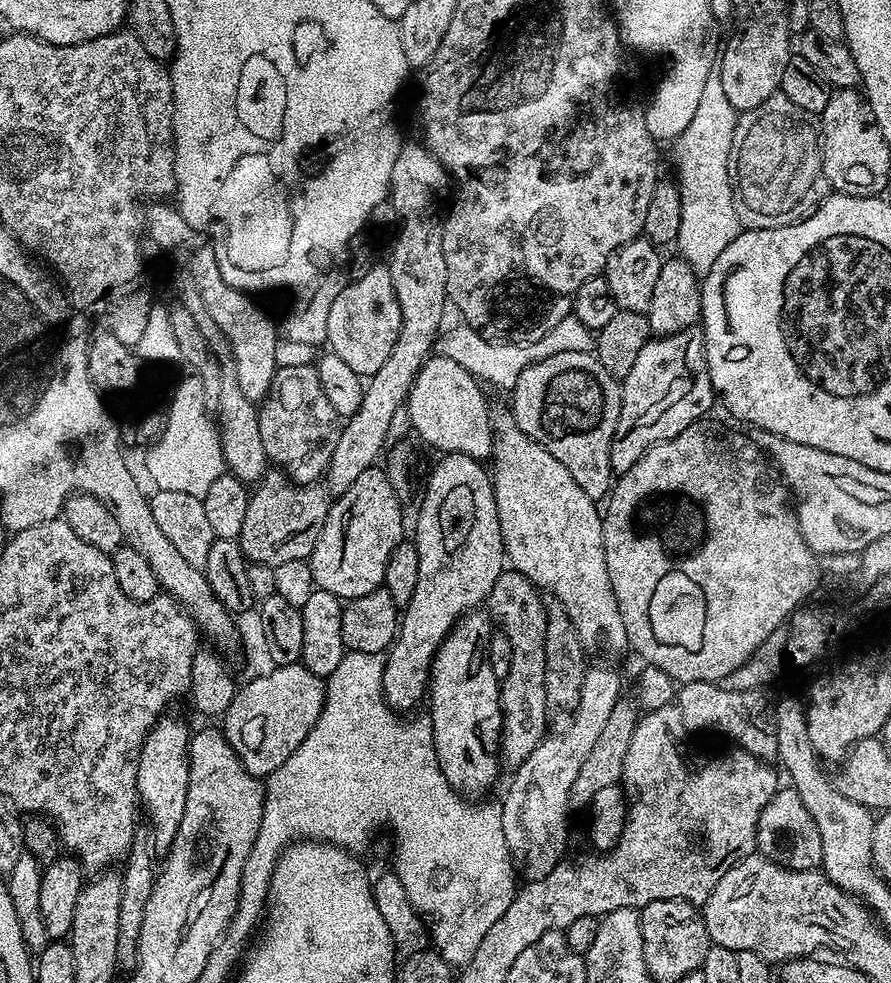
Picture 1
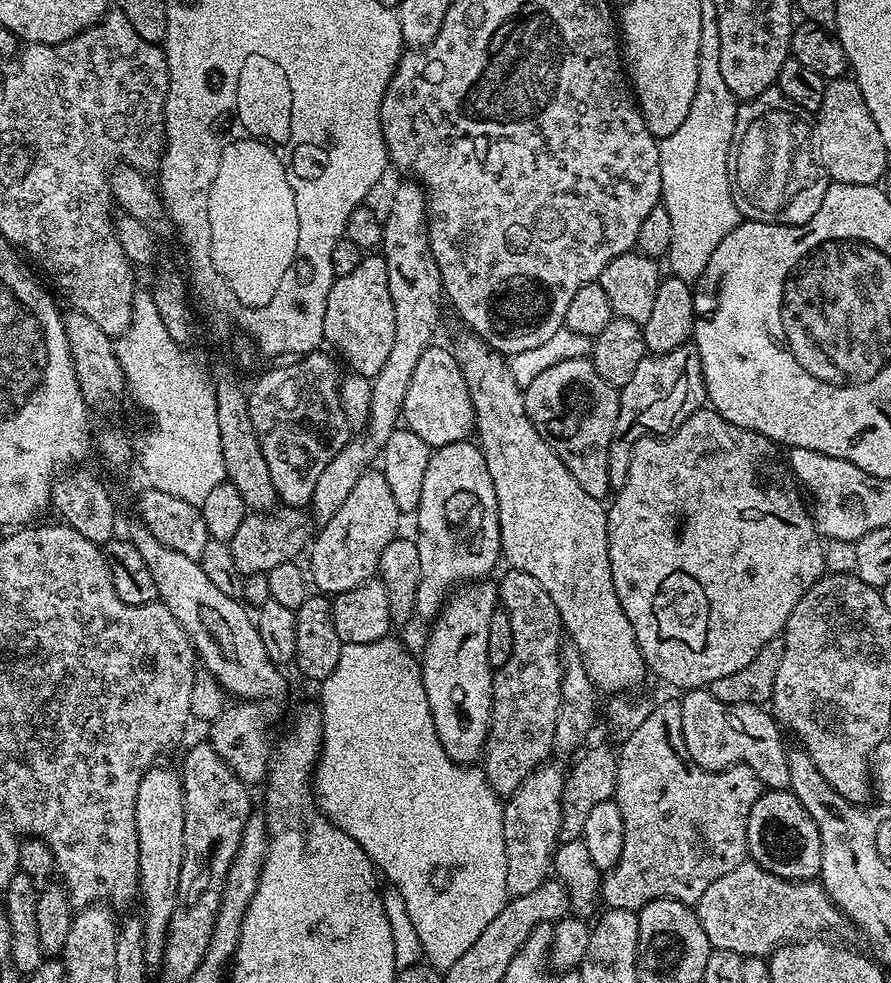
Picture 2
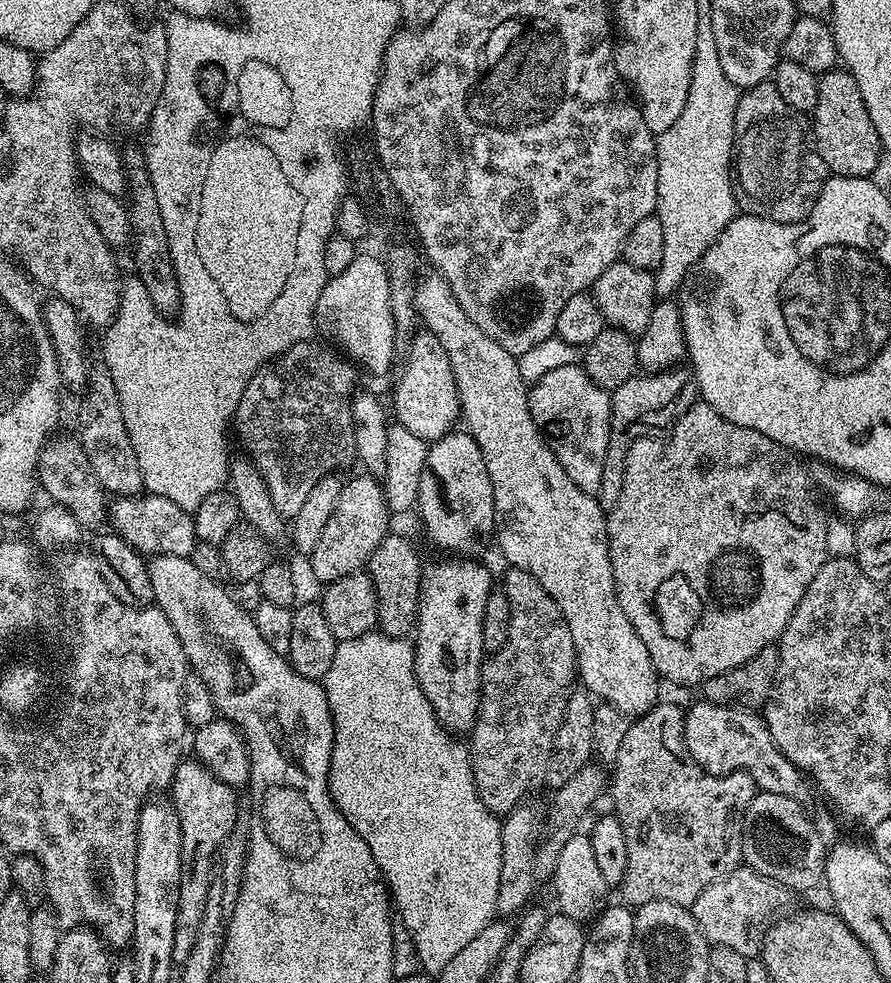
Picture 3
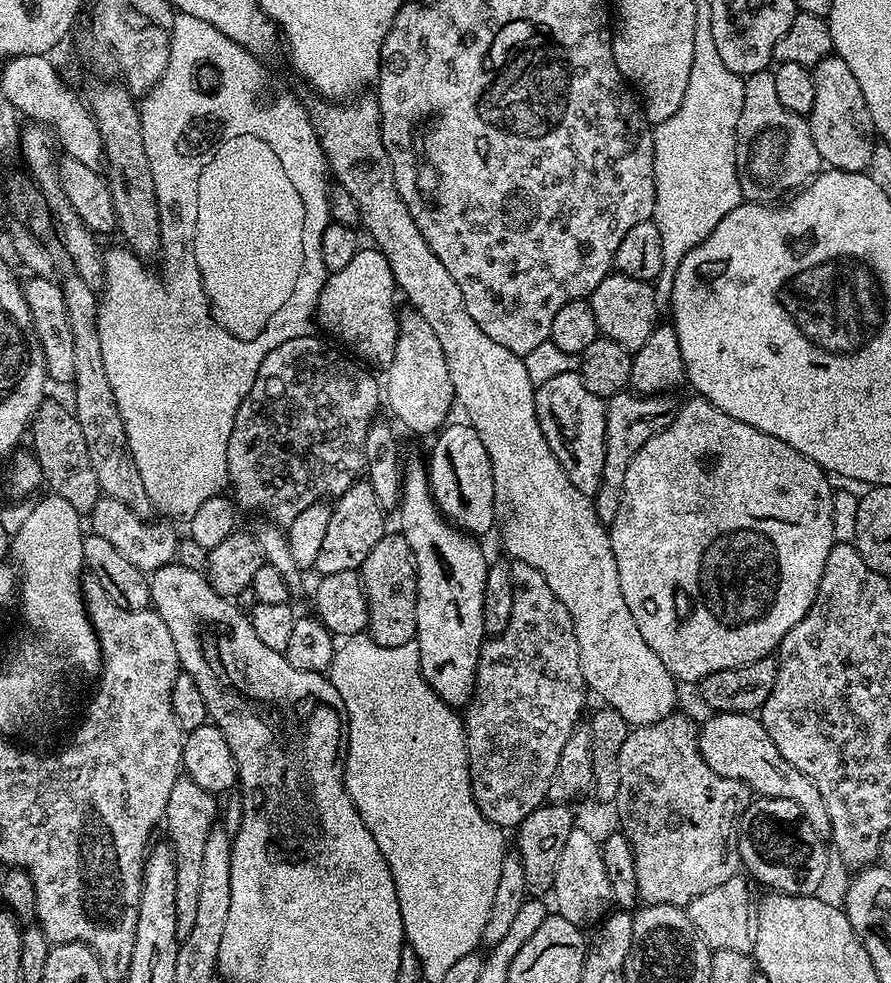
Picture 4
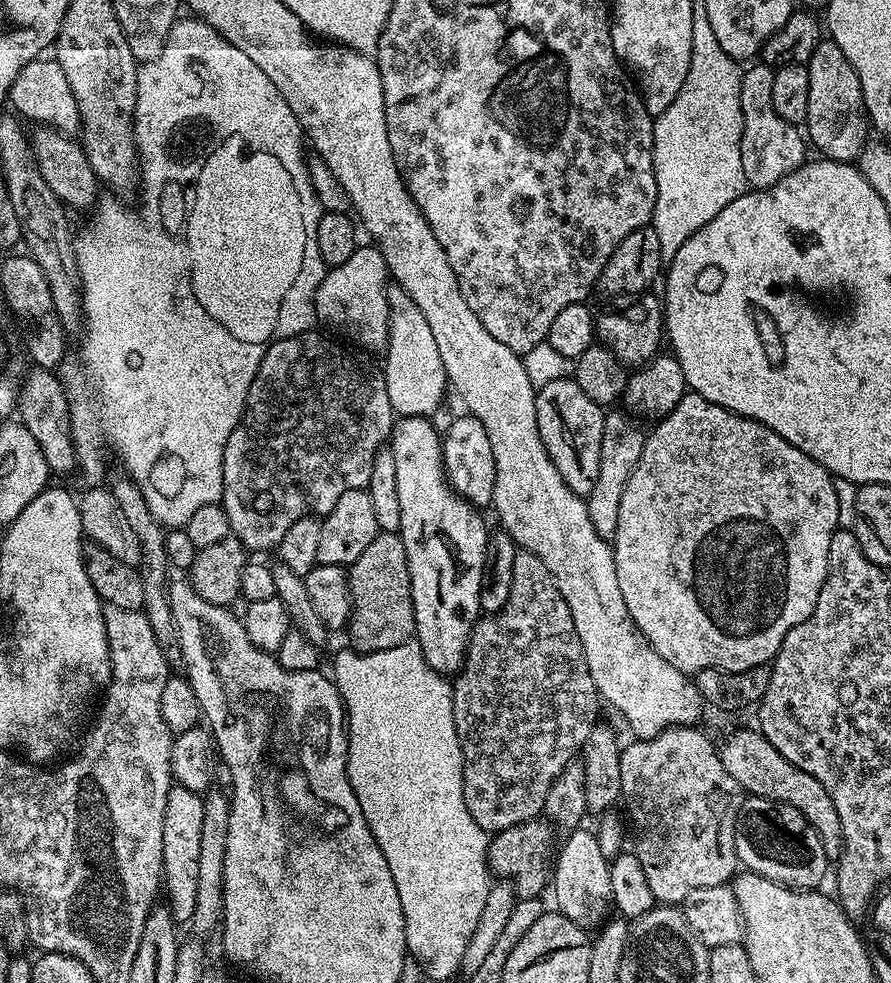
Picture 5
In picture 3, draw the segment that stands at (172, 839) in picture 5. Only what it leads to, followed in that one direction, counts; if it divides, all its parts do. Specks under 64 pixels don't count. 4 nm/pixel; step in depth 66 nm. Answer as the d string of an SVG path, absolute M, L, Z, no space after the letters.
M185 758L180 761L170 785L170 803L175 808L182 826L182 842L185 849L190 850L190 867L186 872L184 887L180 890L180 909L174 934L172 959L182 962L194 950L196 932L200 929L204 914L204 903L208 901L210 885L208 879L214 876L214 862L223 849L225 840L234 830L238 822L236 816L237 789L222 782L209 768L205 768L195 758Z

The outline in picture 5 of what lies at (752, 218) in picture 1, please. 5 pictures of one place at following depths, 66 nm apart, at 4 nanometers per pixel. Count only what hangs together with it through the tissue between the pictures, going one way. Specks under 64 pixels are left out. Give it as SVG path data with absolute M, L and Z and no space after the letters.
M756 63L748 66L753 68L745 67L740 78L740 105L742 106L740 149L742 150L742 170L746 174L749 185L756 190L767 190L783 176L805 163L806 140L797 125L786 122L786 118L782 118L778 110L774 110L773 65Z

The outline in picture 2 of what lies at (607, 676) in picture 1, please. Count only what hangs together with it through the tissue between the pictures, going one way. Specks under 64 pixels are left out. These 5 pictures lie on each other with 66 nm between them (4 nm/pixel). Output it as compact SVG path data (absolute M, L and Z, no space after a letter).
M545 762L535 768L511 796L503 801L504 837L506 838L506 886L509 897L538 890L553 871L553 856L560 839L560 823L564 821L562 790L566 772Z

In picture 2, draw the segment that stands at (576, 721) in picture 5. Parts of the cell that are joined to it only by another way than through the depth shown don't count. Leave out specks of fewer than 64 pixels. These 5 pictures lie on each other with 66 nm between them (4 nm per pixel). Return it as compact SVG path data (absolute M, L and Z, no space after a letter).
M508 568L505 573L505 576L498 580L498 604L510 618L510 630L514 630L514 650L510 650L506 666L495 669L492 674L492 721L488 727L488 741L484 744L482 757L482 767L488 785L501 798L511 796L512 791L535 768L539 768L553 755L552 743L560 709L562 647L562 625L558 606L554 606L554 598L550 598L550 594L542 590L542 582L538 582L538 578L530 578L530 574L517 568Z

